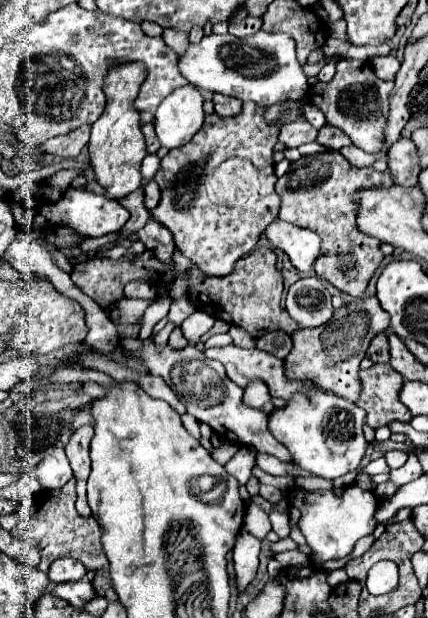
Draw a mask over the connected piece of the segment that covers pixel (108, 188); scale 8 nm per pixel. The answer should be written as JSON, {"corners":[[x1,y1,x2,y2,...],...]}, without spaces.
{"corners":[[126,63,114,67,104,83,104,93,108,103,102,117,92,125,88,151,90,151,90,165,94,171,94,179,104,187,104,197,108,199,120,199,142,185,142,177,138,169,140,169,140,161,146,157,146,145,140,131,140,115,132,107,132,101,136,99,138,87,144,81,144,73,146,69,142,63]]}

